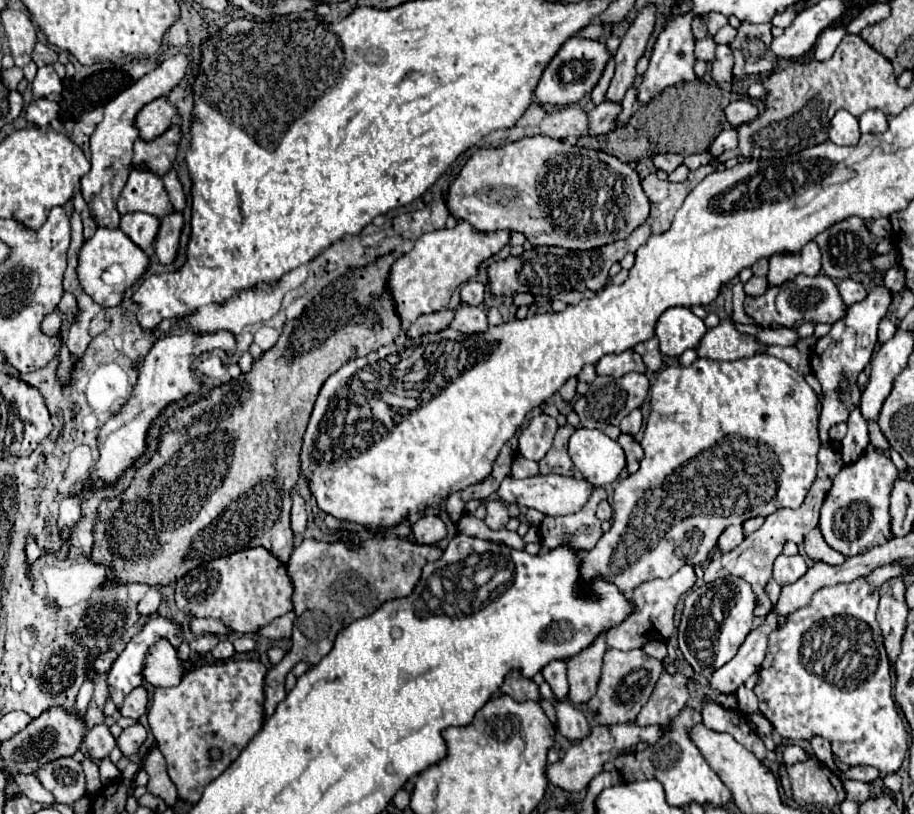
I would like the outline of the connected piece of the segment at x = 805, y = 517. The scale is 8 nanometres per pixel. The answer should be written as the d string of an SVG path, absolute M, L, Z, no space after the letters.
M827 445L827 447L821 447L819 451L819 475L813 483L813 487L809 489L803 505L799 509L779 509L775 513L771 513L765 523L751 535L745 537L745 541L741 545L737 545L733 551L729 553L723 553L719 559L711 559L711 563L707 565L705 569L705 581L711 583L719 577L727 577L727 575L735 575L735 577L743 577L751 587L753 587L753 593L757 595L757 605L755 605L755 617L767 617L769 611L773 609L769 597L765 595L765 583L769 581L771 577L771 569L773 569L773 561L777 559L777 555L781 553L783 545L787 541L795 541L797 545L803 543L805 535L817 527L817 521L819 521L819 507L831 487L831 479L839 473L839 469L843 467L843 457L841 453L833 447L833 445Z

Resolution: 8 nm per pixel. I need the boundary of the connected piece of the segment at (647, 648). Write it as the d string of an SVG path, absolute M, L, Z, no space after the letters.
M649 641L647 645L643 645L643 651L649 657L655 657L659 661L663 661L667 657L667 649L665 649L665 643L663 641Z

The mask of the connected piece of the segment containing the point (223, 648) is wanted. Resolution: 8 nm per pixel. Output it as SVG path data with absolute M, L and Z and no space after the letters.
M221 639L211 653L213 653L215 659L229 659L229 657L235 655L235 647L233 647L233 643L229 639Z

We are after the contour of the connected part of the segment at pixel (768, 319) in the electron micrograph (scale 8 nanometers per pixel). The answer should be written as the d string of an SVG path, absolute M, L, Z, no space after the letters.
M797 275L795 279L789 279L785 283L781 283L779 287L769 287L769 291L757 301L755 299L755 307L747 307L747 311L751 311L751 315L761 315L765 323L761 325L769 325L769 327L795 327L801 323L835 323L837 319L841 319L845 315L845 305L841 301L841 295L837 291L837 285L827 277L827 275L815 275L815 277L805 277L805 275Z

